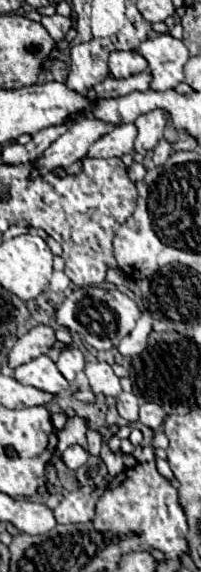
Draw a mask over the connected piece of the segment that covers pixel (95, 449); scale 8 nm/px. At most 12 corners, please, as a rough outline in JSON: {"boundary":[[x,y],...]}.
{"boundary":[[88,427],[88,451],[100,455],[102,435]]}

